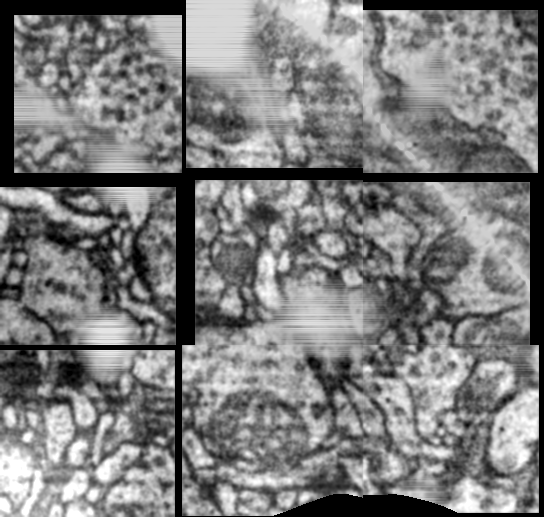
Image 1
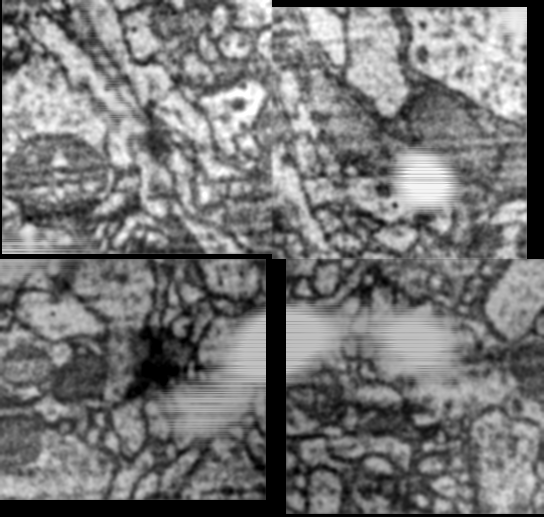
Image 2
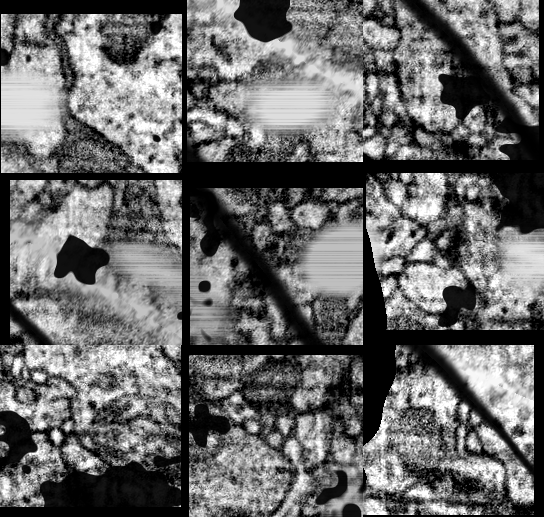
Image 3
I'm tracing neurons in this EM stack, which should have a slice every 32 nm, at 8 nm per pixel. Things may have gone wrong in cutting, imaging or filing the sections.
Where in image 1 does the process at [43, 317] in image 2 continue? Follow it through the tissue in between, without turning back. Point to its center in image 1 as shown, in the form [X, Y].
[6, 320]

